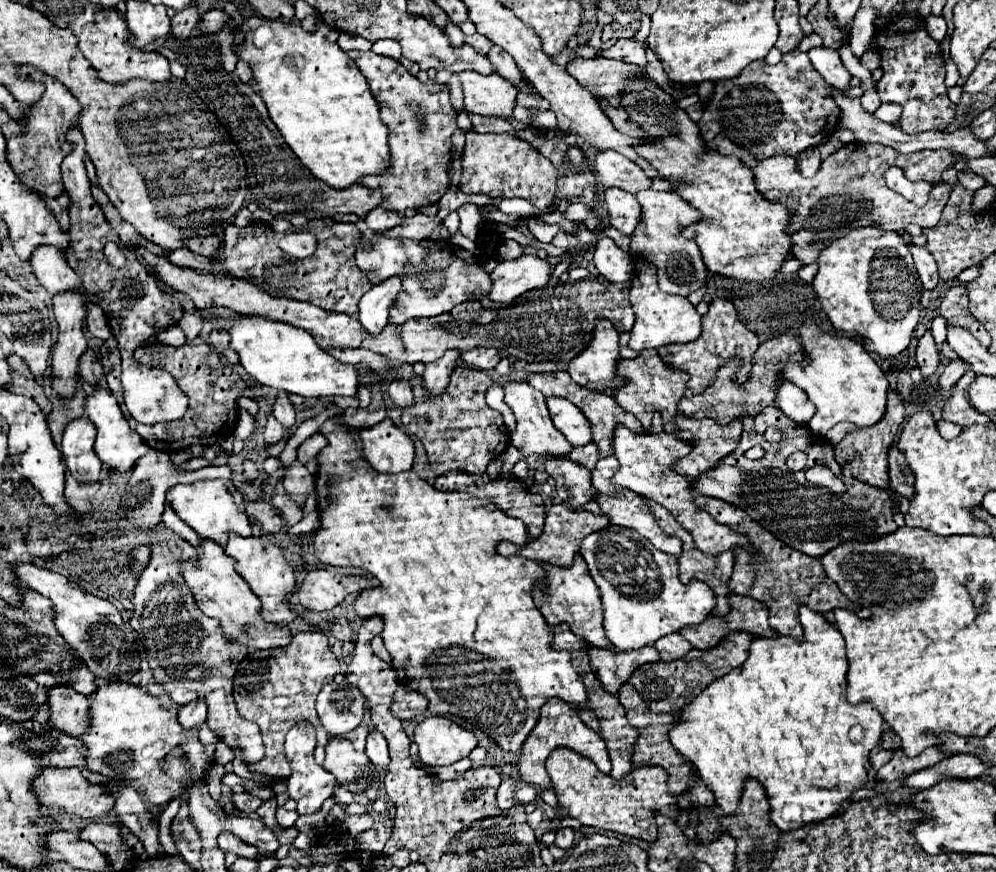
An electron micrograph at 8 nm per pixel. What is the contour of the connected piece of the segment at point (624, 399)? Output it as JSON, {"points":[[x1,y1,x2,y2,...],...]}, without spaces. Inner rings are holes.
{"points":[[644,351,638,359,622,359,618,363,618,373,628,377,628,383,622,389,612,391,612,397,618,401,618,405,624,411,632,413,644,425,646,433,652,433,652,415,654,413,662,413,662,415,666,415,668,421,674,423,674,417,678,413,678,403,686,395,686,383,690,379,688,373,668,369,660,361,656,351]]}

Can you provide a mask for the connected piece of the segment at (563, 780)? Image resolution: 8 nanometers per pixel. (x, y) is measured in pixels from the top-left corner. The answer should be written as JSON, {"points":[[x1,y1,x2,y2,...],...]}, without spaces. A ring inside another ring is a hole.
{"points":[[556,749,546,761,546,769,558,795,558,813,568,809,570,817,598,831,614,831,654,843,658,837,656,813,672,819,676,819,680,813,676,797,668,793,668,773,658,767,636,767,628,777,616,781,610,775,600,773,590,759,572,753,570,749]]}

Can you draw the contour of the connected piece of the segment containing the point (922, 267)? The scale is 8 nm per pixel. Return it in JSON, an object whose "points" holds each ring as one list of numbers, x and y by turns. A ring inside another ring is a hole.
{"points":[[910,247,910,253,914,257,914,265,918,269,918,275,920,275,920,281,924,285,924,289,932,291,940,281,936,259,924,247]]}

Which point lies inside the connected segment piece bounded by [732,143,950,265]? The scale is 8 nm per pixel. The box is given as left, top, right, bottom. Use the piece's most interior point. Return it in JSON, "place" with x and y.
{"place":[849,191]}

